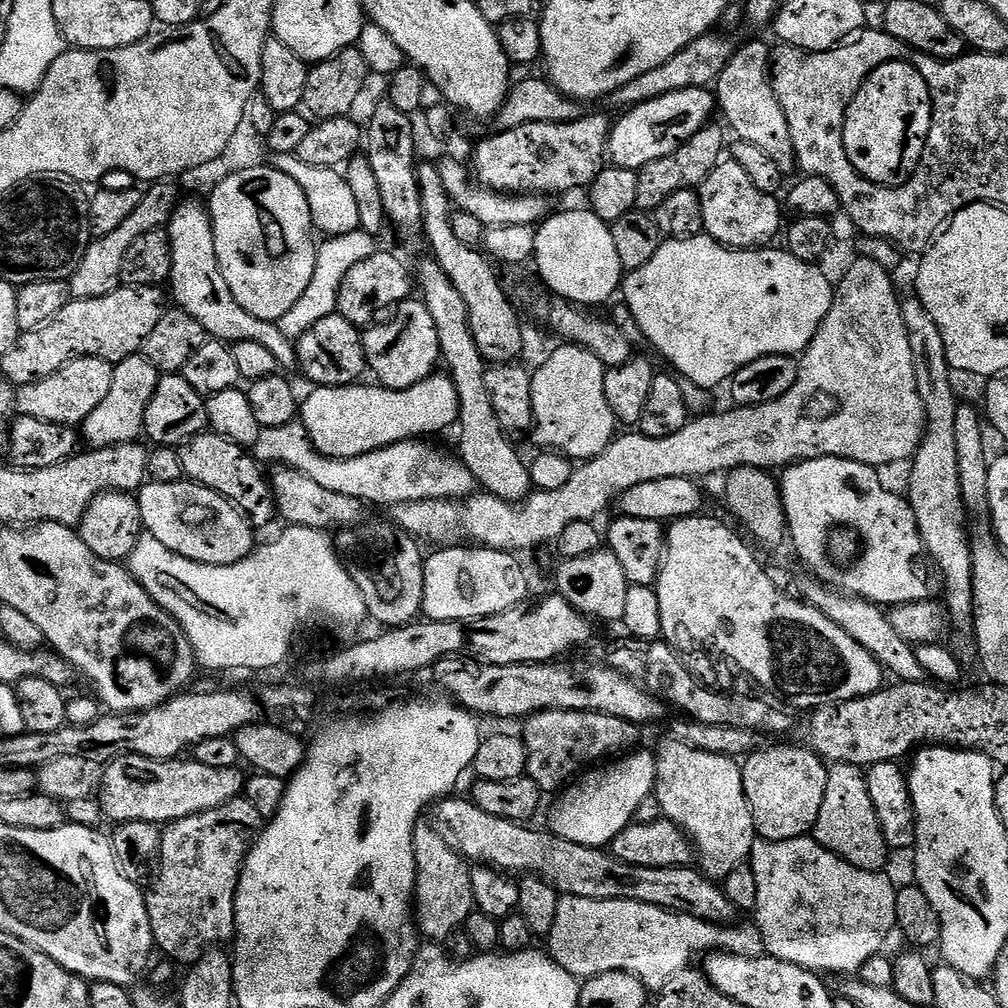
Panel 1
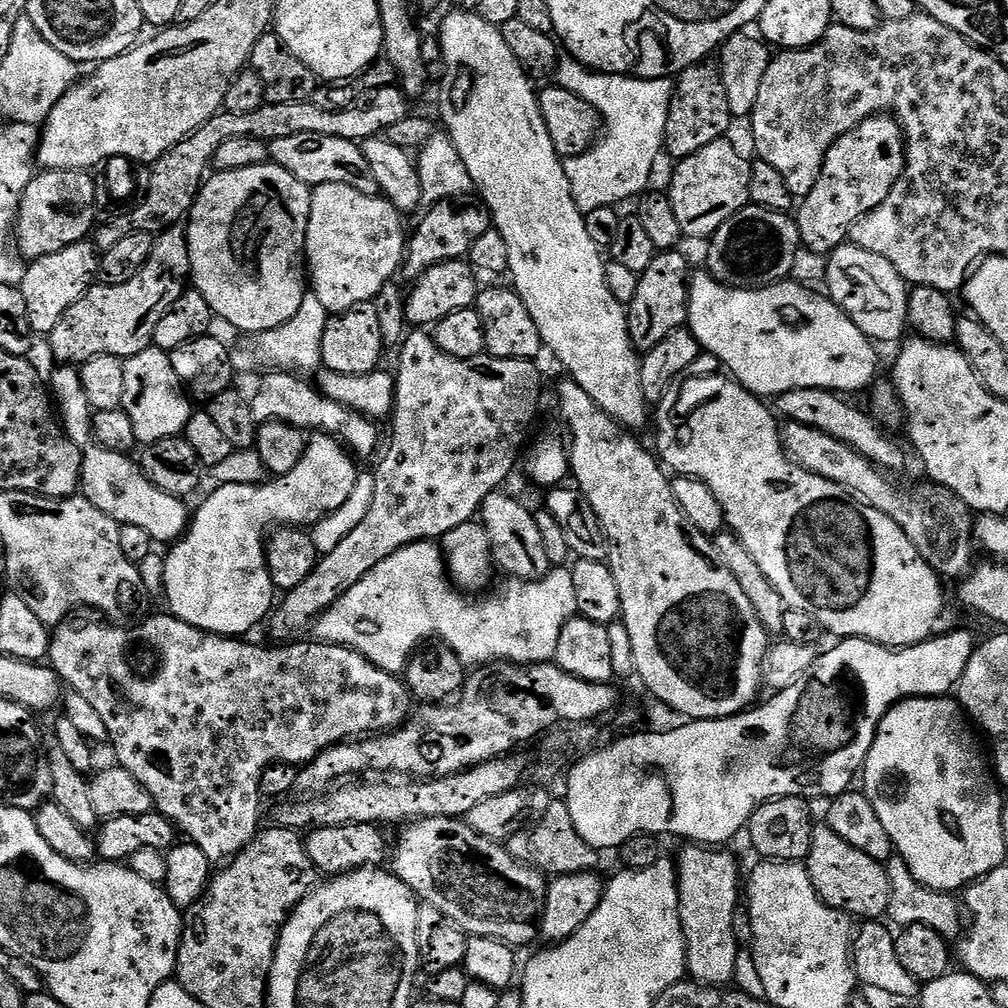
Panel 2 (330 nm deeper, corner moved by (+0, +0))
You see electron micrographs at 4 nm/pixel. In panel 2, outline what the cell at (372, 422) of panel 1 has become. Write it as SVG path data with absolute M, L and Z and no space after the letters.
M316 434L309 439L302 454L302 462L298 462L290 474L277 476L263 484L222 484L213 487L213 492L201 502L200 509L191 513L187 532L167 549L164 556L162 596L163 599L168 599L167 611L198 630L229 638L247 637L247 632L255 624L260 624L263 620L265 623L266 617L274 608L274 589L268 569L264 528L313 526L332 511L338 510L355 490L358 477L355 463L357 461L352 453L336 437Z

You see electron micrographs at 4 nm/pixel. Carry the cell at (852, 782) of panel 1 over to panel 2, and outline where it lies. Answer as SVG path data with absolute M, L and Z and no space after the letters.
M826 822L817 823L812 829L806 867L810 882L814 882L814 890L830 907L852 918L861 916L859 919L864 922L876 922L887 917L891 896L887 867L850 846L850 842L840 838Z

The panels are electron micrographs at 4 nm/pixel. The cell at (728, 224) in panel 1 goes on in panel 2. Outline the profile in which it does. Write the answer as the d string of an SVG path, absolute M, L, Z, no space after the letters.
M725 138L702 146L698 154L690 154L675 165L672 172L672 185L666 189L669 202L674 206L678 226L682 226L682 237L707 241L738 210L748 207L750 201L751 163Z

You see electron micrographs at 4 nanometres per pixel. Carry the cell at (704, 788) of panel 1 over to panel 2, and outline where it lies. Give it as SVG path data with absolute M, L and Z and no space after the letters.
M684 846L680 852L676 885L686 948L686 972L697 984L728 986L736 979L736 963L742 951L734 938L734 910L742 900L740 872L742 864L731 851Z

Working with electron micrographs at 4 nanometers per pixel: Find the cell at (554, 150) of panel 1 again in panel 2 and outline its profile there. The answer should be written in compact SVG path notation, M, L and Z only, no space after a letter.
M443 200L437 204L431 205L427 209L428 213L420 220L420 225L416 228L416 233L409 235L406 240L406 255L402 265L402 276L408 279L408 282L415 282L420 275L430 266L441 264L442 262L450 262L467 257L470 246L474 246L477 238L482 238L482 234L486 234L488 229L493 227L492 218L488 215L487 208L483 203L464 204L468 202L457 202L454 200Z

